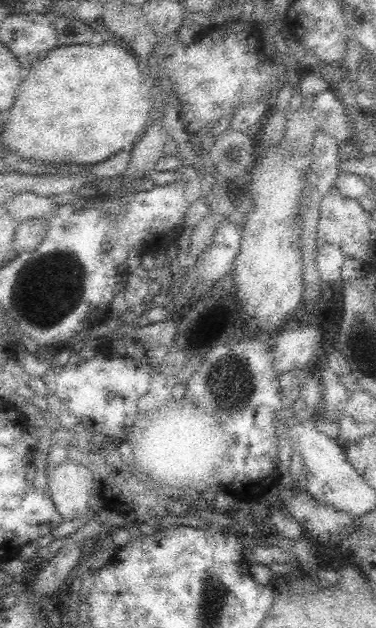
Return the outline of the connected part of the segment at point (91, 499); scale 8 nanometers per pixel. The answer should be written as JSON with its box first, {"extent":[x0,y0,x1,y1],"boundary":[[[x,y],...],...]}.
{"extent":[44,462,97,521],"boundary":[[[64,462],[52,472],[48,485],[44,486],[63,521],[82,516],[97,500],[97,486],[92,483],[92,470],[88,469],[91,468]]]}

